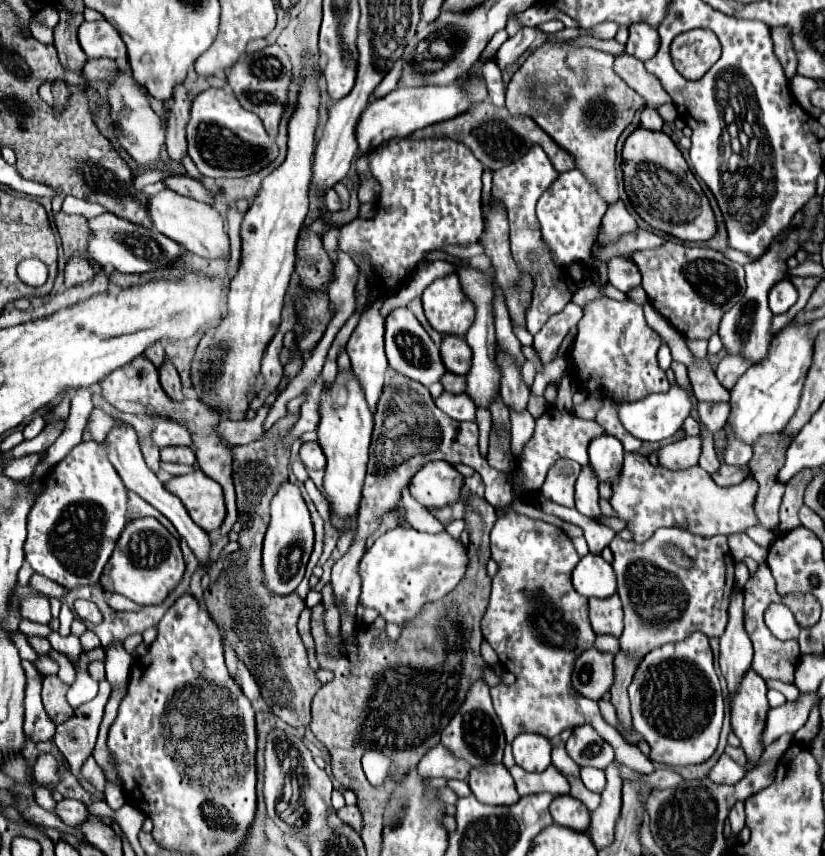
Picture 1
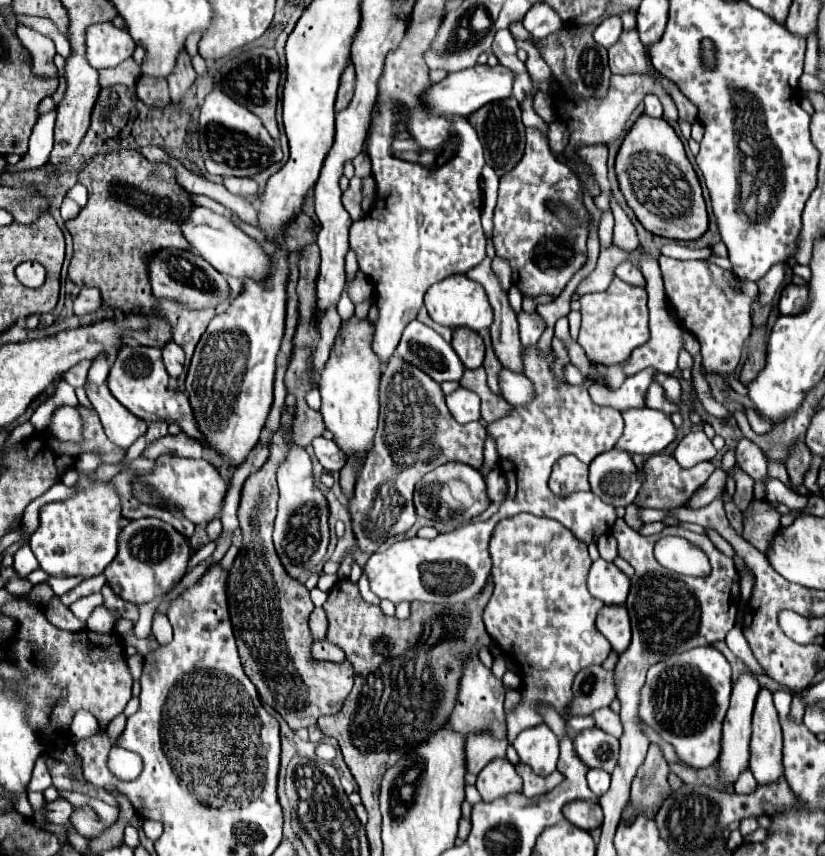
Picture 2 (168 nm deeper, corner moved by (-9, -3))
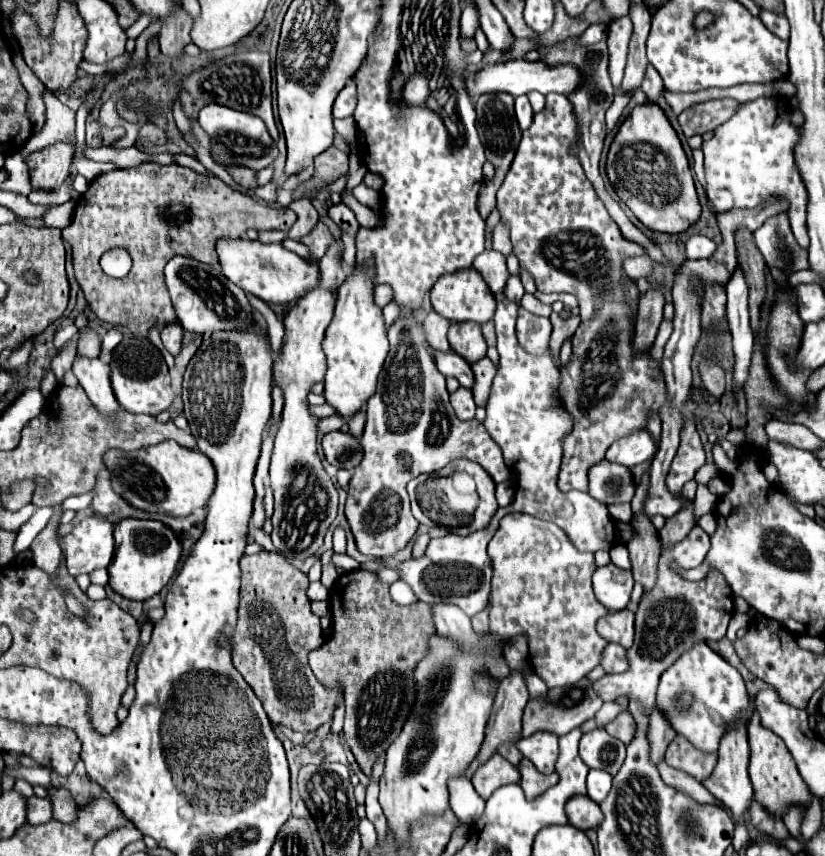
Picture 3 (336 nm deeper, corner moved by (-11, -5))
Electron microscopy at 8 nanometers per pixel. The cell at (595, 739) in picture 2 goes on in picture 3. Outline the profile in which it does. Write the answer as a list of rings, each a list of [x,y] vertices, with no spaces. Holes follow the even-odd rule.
[[[596,729],[582,735],[580,757],[588,767],[616,775],[624,763],[626,745],[622,741],[616,741],[616,737],[608,735],[604,729]]]

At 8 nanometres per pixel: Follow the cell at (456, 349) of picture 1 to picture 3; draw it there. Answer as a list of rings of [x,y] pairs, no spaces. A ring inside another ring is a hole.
[[[452,323],[448,329],[448,343],[452,351],[464,357],[468,363],[476,363],[486,355],[486,341],[478,323]]]

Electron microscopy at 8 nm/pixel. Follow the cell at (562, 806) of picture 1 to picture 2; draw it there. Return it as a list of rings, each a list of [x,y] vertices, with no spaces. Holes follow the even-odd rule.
[[[572,801],[564,805],[564,817],[584,829],[584,831],[592,831],[596,827],[602,825],[602,809],[598,803],[590,803],[590,801]]]

